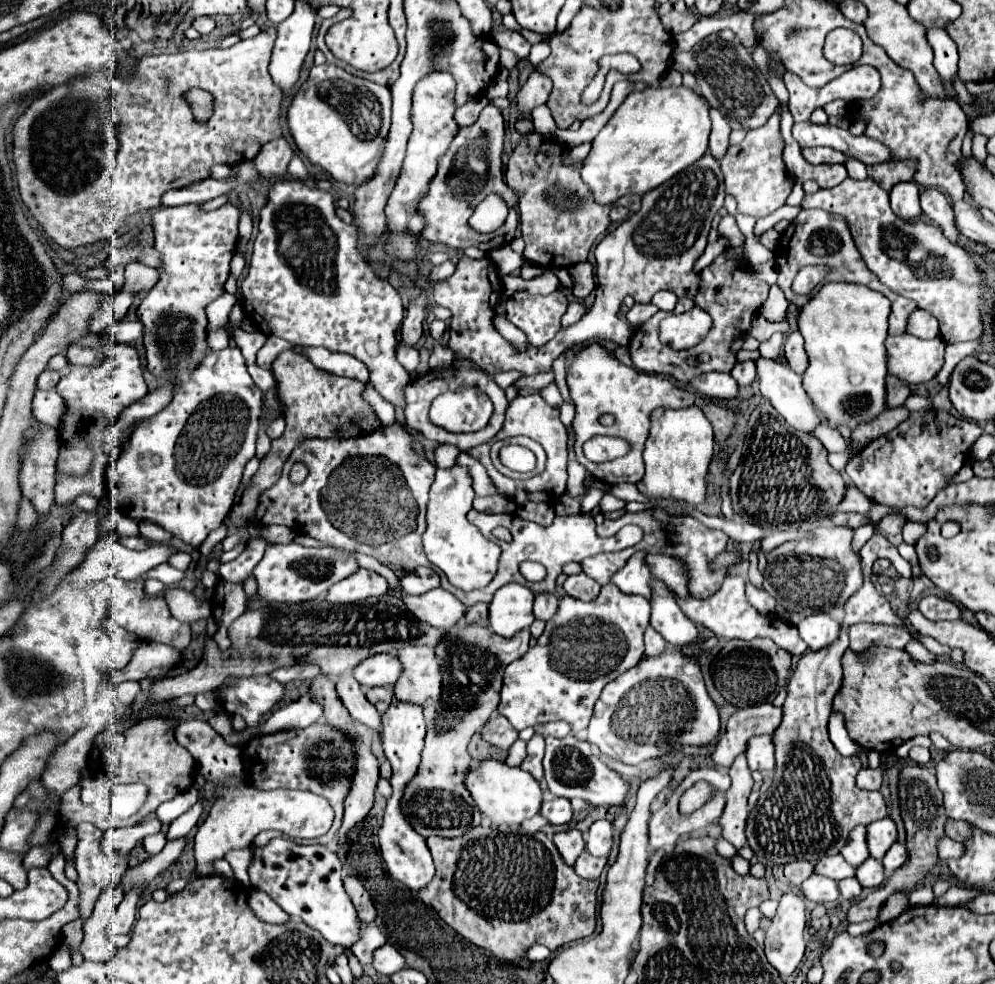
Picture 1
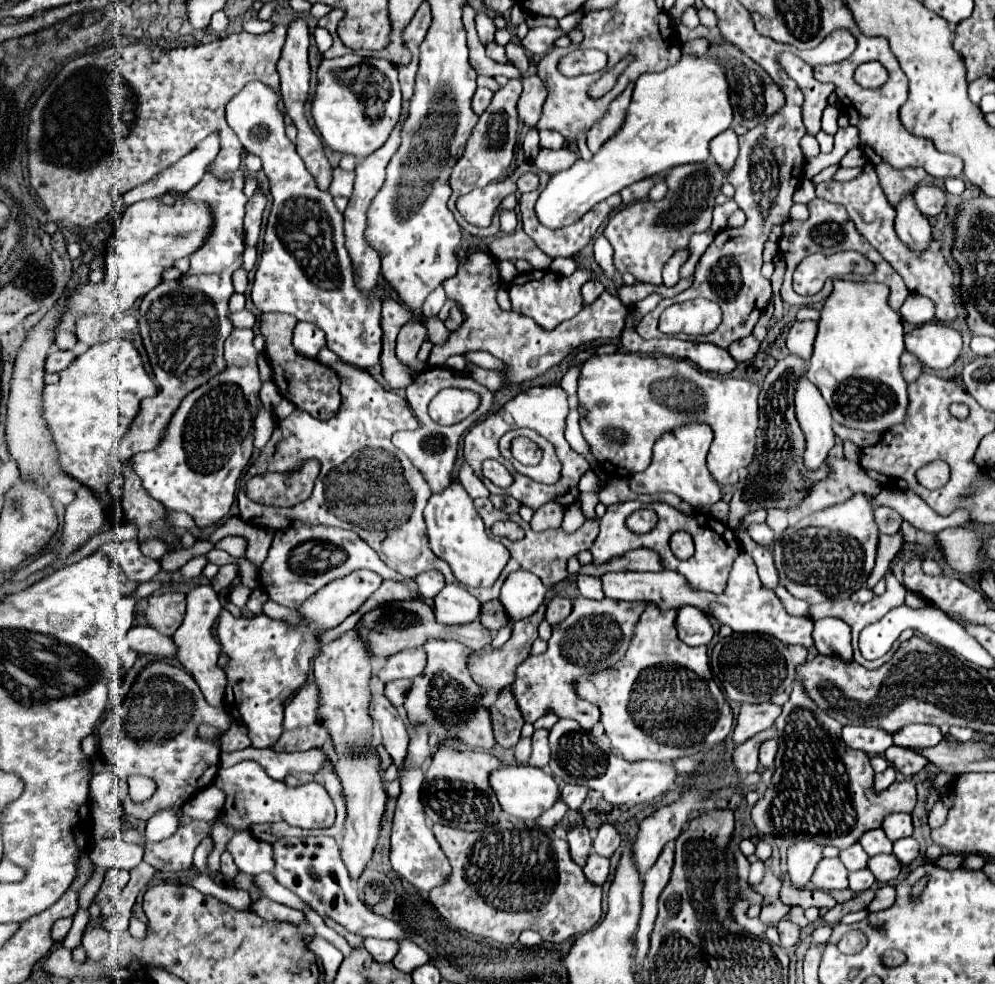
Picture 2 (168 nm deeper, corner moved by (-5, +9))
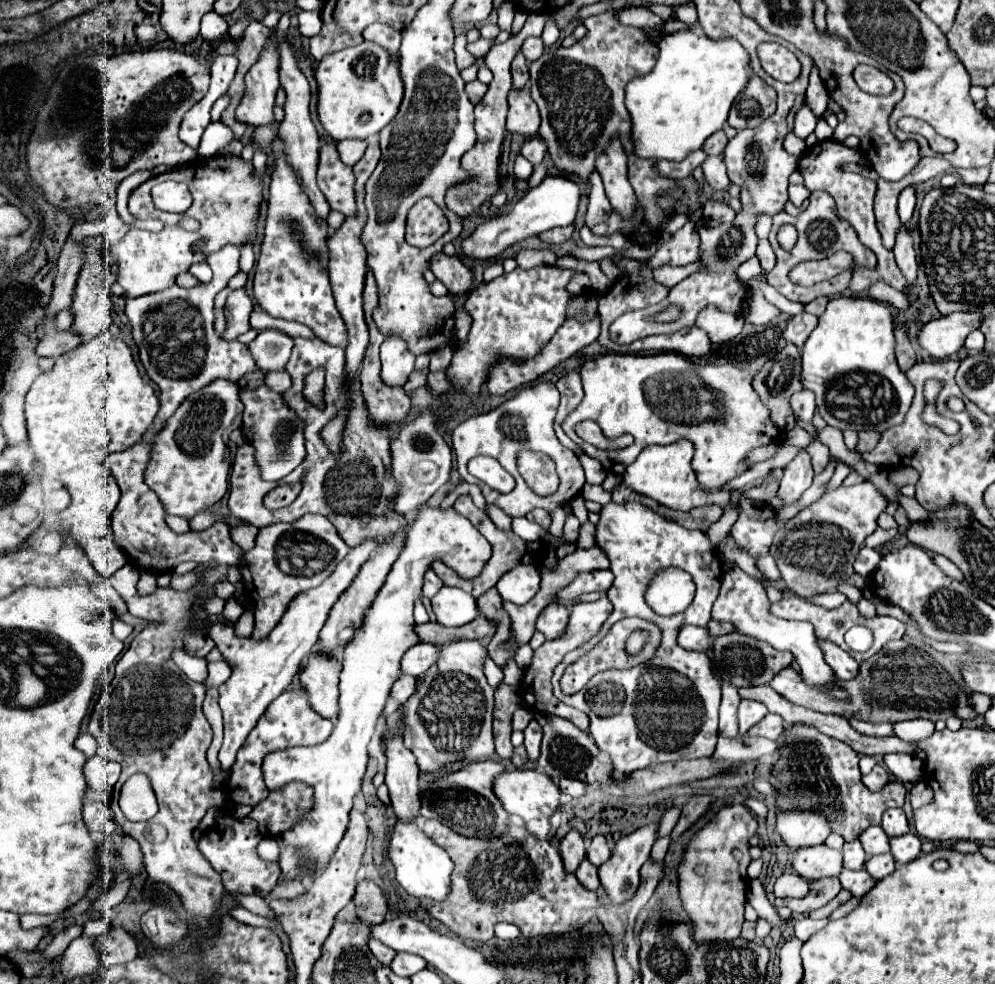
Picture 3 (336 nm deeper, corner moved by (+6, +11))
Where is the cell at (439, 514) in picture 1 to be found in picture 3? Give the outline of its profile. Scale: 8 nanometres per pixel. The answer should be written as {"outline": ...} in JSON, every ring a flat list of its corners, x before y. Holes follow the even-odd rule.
{"outline":[[428,504,420,508,414,524,408,530,402,554,394,562,384,586,378,590,374,602,366,610,362,626,358,626,352,640,344,648,344,668,340,674,340,716,334,724,334,732,322,744,278,750,268,754,264,760,262,770,270,792,282,790,292,780,300,780,314,790,312,810,276,838,280,846,278,882,304,882,312,874,324,872,348,828,348,814,352,810,354,796,362,788,362,778,368,764,366,746,374,734,376,720,386,706,392,684,402,674,400,660,404,652,420,642,414,630,416,622,412,610,414,602,422,598,424,572,434,560,442,560,462,578,472,580,482,572,488,554,488,540,472,526,468,518,460,516,452,508,432,510]]}

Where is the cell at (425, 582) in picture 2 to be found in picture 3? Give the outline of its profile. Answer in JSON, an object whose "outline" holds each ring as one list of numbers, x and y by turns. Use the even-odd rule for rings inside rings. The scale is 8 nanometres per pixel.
{"outline":[[428,570,426,576,424,576,424,588,422,588,422,594,426,598,432,598,438,594,438,590,444,586,444,582,434,574,434,570]]}

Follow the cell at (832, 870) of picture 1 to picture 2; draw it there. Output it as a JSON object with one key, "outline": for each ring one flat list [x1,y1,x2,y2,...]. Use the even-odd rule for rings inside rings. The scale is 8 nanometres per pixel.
{"outline":[[853,844,851,848,841,850,839,860,845,864,845,868,847,868,847,870,861,870,861,868,865,868,865,866,867,866,869,856,863,852,863,848,861,848,859,844]]}

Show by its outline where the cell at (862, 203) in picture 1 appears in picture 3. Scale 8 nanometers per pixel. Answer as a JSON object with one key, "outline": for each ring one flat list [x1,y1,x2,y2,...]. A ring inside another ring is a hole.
{"outline":[[826,140,826,142,818,142,810,148,804,150,804,154,800,156,800,162,798,162,798,170,800,174,804,176,804,186,814,192,814,190,824,190,828,192,834,200,836,200,836,206,838,206,838,214,840,218,844,218,846,222,852,224,852,228,856,230,860,242,870,248,876,258,878,258,878,264,874,270,868,270,866,272,860,272,856,274,856,292,864,292,870,284,882,280,886,284,890,284,892,288,896,290,910,290,904,276,900,274,900,268,896,266,894,262,894,254,890,250,886,250,882,246,882,240,880,240,880,232,876,228,876,218,874,218,874,194,876,194,876,182,870,180,870,178,864,178,860,174,854,174,854,172,848,172,844,170,844,164,846,162,852,162,854,158,858,158,858,152,846,148,842,142,836,142,836,140]]}

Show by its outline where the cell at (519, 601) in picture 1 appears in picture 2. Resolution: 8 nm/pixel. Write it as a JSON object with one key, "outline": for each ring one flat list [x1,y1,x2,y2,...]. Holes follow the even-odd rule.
{"outline":[[513,572,513,574,509,574,507,580,503,582,501,596,499,596,509,620,497,632,491,646,505,644,511,636,513,624,517,620,523,620,523,618,535,614,537,608,545,602,545,594,547,594,547,586,535,574,531,574,531,572]]}

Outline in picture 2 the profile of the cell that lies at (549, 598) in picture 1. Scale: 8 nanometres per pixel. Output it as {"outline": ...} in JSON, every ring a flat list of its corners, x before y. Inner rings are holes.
{"outline":[[555,596,547,602,547,612,545,612,545,620,549,624,557,624,559,620,567,618,571,612,571,600,569,598,561,598,561,596]]}

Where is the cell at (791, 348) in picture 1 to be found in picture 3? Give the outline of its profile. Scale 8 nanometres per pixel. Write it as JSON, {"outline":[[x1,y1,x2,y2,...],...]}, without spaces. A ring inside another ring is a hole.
{"outline":[[798,314,798,316,794,316,790,322,788,322,788,326,786,326,786,330,784,330,784,338,788,340,788,342,792,342,792,344,796,344,798,348,802,348,804,346,804,342,806,342,806,338,810,336,810,332,814,330,818,326,818,318,814,316,814,314]]}

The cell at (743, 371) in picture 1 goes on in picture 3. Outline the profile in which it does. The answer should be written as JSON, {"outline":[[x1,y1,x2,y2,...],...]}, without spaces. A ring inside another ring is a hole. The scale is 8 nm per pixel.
{"outline":[[706,306,700,310,696,318,696,326,702,328,712,342,722,344,736,338,742,332,744,318,738,314,728,314,718,310,716,306]]}

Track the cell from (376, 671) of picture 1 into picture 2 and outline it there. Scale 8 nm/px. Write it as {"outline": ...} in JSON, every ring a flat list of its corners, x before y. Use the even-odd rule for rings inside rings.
{"outline":[[421,648,403,650,403,652,389,656,385,660,385,664,375,672,375,676,381,682,389,682,389,680,395,680,395,678,415,678,415,676,419,676,419,672,423,672,425,660,427,658,423,656]]}

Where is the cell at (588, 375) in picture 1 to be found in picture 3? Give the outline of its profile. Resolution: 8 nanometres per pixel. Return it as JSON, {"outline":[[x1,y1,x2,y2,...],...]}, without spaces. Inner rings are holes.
{"outline":[[660,352,660,354,646,354,646,356,602,354,594,360,584,362,584,366,580,368,580,376,582,376,582,386,584,386,586,396,580,402,580,406,566,418,562,428,578,446,584,448,586,454,596,458,604,466,604,470,612,472,612,474,622,474,624,468,632,460,636,460,636,456,642,452,642,448,646,448,650,444,672,444,680,438,688,438,694,444,692,470,696,472,698,482,702,488,714,490,748,470,748,466,744,464,744,458,754,448,776,442,782,436,782,430,770,420,770,410,762,404,762,400,754,392,754,388,750,384,752,376,746,370,740,370,732,364,702,366,702,364,694,362,692,358,676,354,676,352],[582,420,594,420,602,428,603,434,611,440,622,434,632,434,634,444,628,448,622,448,622,450,616,450,616,452,602,452,576,436,574,426]]}

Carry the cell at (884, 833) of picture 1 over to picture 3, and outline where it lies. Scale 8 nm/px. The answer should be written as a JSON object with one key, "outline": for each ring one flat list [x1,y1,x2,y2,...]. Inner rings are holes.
{"outline":[[890,808,884,816,882,816,882,828,884,832,892,838,892,836,902,836,908,834,910,826,908,826,908,818,904,814,902,808]]}

